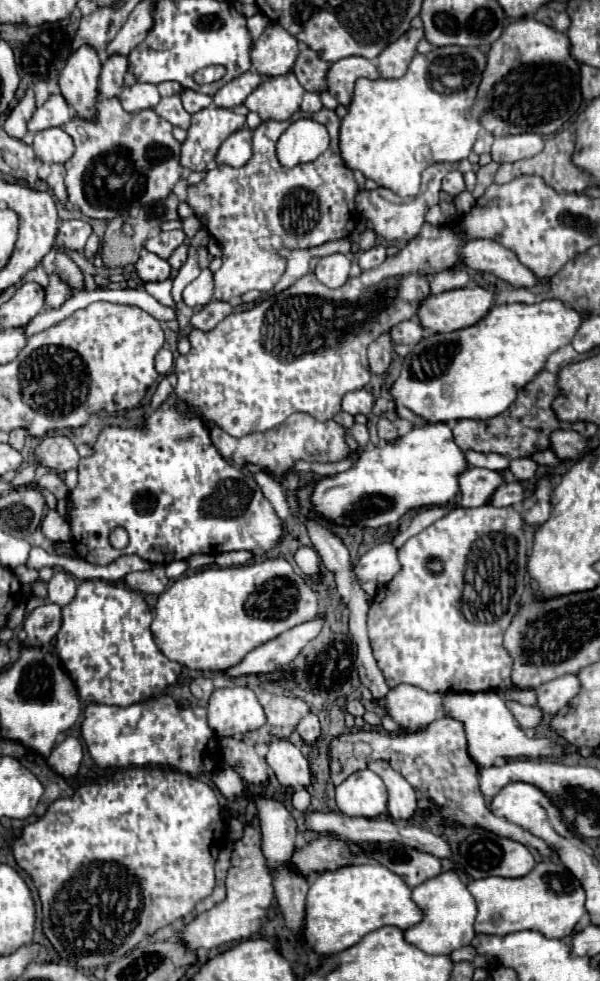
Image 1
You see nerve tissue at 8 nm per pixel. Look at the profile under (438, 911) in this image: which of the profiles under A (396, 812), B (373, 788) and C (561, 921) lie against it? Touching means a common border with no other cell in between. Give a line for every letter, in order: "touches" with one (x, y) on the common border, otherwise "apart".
A: apart
B: apart
C: touches (476, 906)

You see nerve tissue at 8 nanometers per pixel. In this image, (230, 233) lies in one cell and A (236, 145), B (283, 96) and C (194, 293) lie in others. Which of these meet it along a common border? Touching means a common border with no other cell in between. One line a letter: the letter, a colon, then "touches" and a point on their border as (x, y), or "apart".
A: touches (247, 160)
B: touches (281, 120)
C: touches (213, 285)

